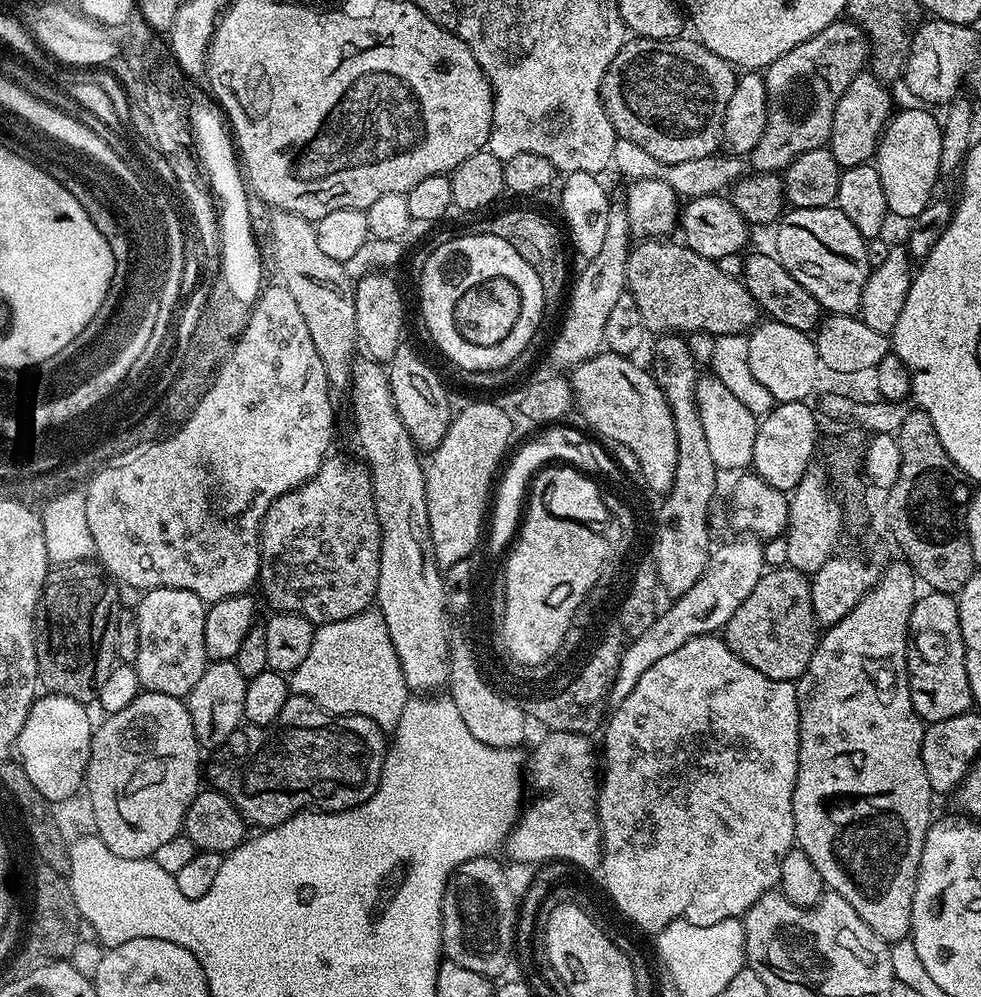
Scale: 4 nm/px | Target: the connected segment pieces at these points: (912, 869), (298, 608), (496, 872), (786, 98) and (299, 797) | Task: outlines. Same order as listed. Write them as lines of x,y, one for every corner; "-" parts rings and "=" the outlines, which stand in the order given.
896,558
892,565
885,567
880,573
880,580
872,587
865,596
842,618
842,622
831,625
828,632
816,641
816,649
801,674
799,680
795,681
796,701
798,702
798,714
800,715
800,753
798,754
798,774
794,782
794,798
792,809
794,810
794,830
796,831
796,844
799,851
814,862
814,870
822,874
824,887
829,892
836,892
854,910
858,910
858,918
878,934
889,945
898,943
899,940
909,939
912,931
912,911
914,910
914,890
916,879
920,873
920,859
922,858
922,846
933,823
932,796
934,797
934,781
922,766
922,738
924,737
925,723
920,715
914,710
914,702
910,698
910,686
908,685
908,649
910,637
908,634
908,623
910,614
914,614
914,606
918,599
918,581
912,567
907,560
=
329,455
324,461
324,465
302,486
282,494
266,510
264,521
260,527
260,578
258,588
264,591
264,596
273,604
276,612
293,612
299,616
305,616
314,626
338,622
346,618
354,618
358,614
369,611
373,607
376,591
378,590
378,574
380,573
380,523
376,517
376,506
371,499
360,500
360,472
352,464
347,464
340,456
=
479,856
470,858
470,862
462,862
444,891
442,902
442,952
447,959
453,960
458,966
466,966
466,970
474,970
474,974
482,974
489,978
496,975
508,964
512,956
512,943
518,940
516,918
518,915
518,896
512,893
508,885
508,876
500,869
496,858
=
847,18
835,20
826,30
814,34
802,46
794,46
782,58
778,58
774,63
763,69
764,85
768,95
768,121
766,130
754,146
750,154
750,164
756,172
774,172
779,173
788,167
794,158
806,154
806,150
814,150
827,145
832,136
832,127
834,126
834,110
846,94
846,86
854,82
854,78
859,72
865,71
866,65
870,60
870,45
868,38
860,28
859,24
853,24
=
289,695
282,714
273,724
244,726
234,730
206,764
206,780
213,789
230,798
249,825
263,830
290,819
298,812
344,812
366,802
376,793
386,755
386,732
365,716
334,716
304,696

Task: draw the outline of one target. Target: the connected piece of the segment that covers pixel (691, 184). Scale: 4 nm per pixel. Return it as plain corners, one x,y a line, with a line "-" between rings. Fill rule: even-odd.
617,137
614,154
612,155
613,169
617,169
626,180
662,180
670,186
679,197
692,199
694,197
713,196
729,189
737,180
747,175
750,164
747,159
727,154
713,154
706,158
696,158
693,161
664,164
651,157
646,150
630,142
629,139

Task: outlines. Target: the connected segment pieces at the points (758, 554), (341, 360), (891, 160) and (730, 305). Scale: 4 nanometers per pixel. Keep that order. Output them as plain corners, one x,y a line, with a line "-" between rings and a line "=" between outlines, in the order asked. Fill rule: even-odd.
750,535
736,539
740,540
728,540
721,548
720,545
713,547
712,557
708,560
702,578
686,594
673,599
672,605
664,613
661,611
640,635
631,637
606,692
609,705
615,706
630,698
630,690
638,686
638,678
642,678
642,674
646,674
646,670
650,670
658,658
674,654
678,646
690,642
696,636
710,636
723,630
726,622
734,618
734,610
738,610
738,606
750,598
750,590
758,586
760,577
766,571
765,545
=
279,210
271,214
272,221
268,228
272,231
272,260
280,275
279,283
290,290
294,302
298,302
298,311
302,313
302,318
306,318
310,338
314,341
314,348
318,350
318,358
322,358
322,366
326,366
329,389
347,389
352,383
356,348
358,352
353,277
348,277
348,272
344,269
347,267
341,261
326,258
325,252
318,246
318,234
313,221
=
916,106
920,108
908,108
905,112
897,111
895,115
893,115
892,119
889,120
888,125
884,127
884,132
880,136
880,144
876,148
876,154
874,157
874,163
876,169
878,170
878,178
882,178
882,191
886,194
886,206
888,207
889,213
893,217
901,216
905,222
911,222
915,220
918,214
922,214
922,210
926,210
926,206
932,203
934,199
934,193
932,191
936,188
936,180
939,181
941,179
940,175
940,159
942,158
942,130
940,129
941,121
939,119
936,120
931,116
929,109
924,106
=
644,238
631,249
628,255
625,278
627,291
640,300
642,322
649,333
655,334
689,334
706,332
712,336
743,336
751,333
761,323
762,311
743,279
724,274
717,261
702,258
694,254
683,242
675,244
672,238

